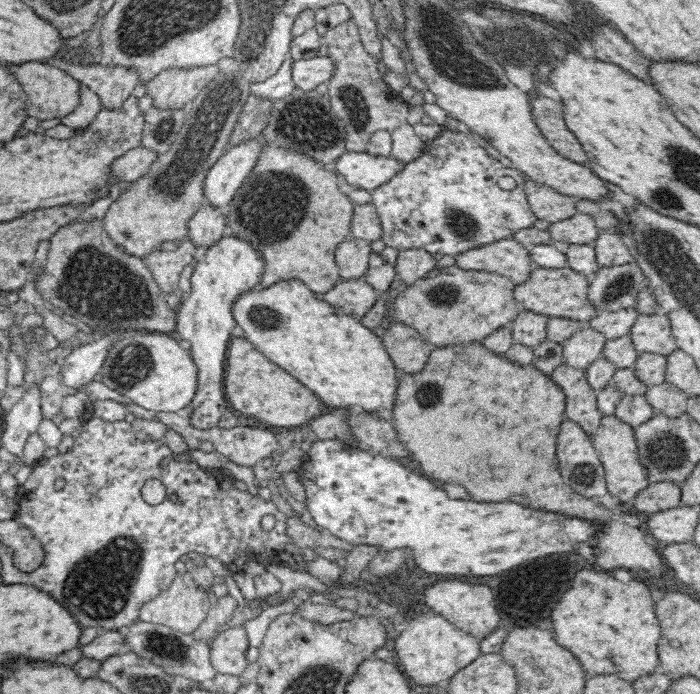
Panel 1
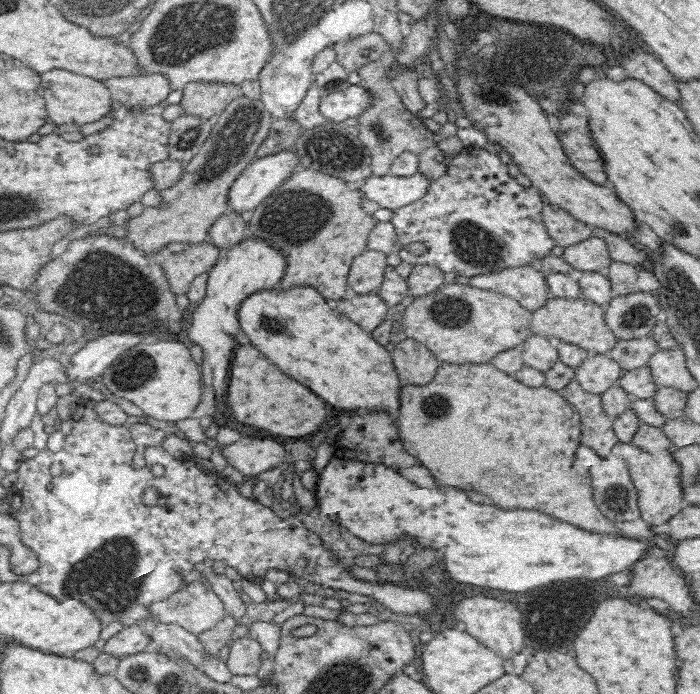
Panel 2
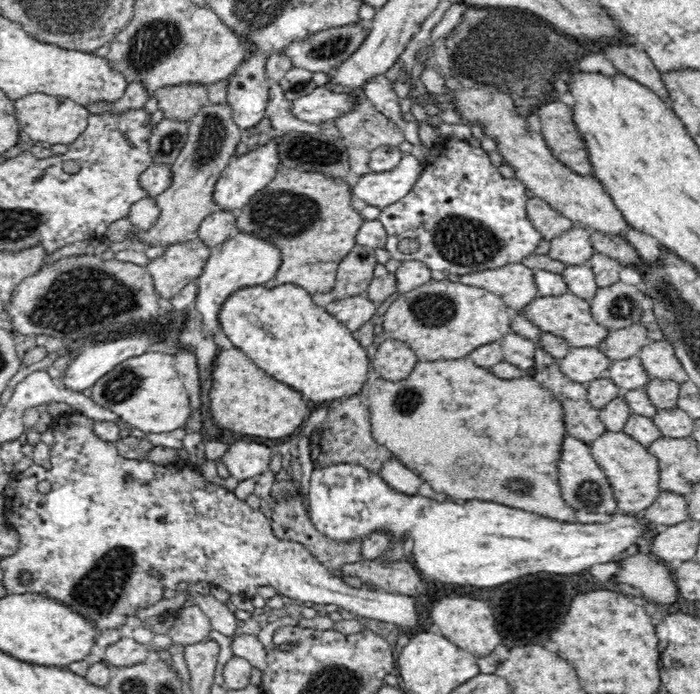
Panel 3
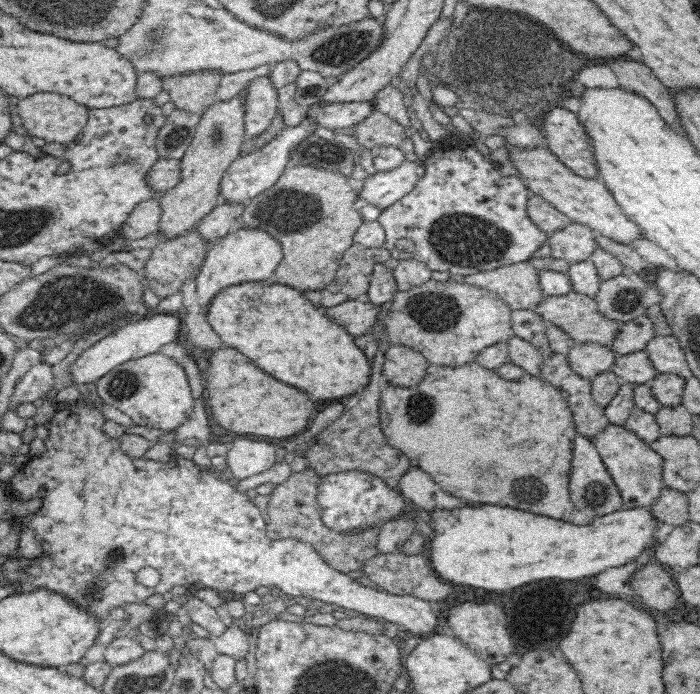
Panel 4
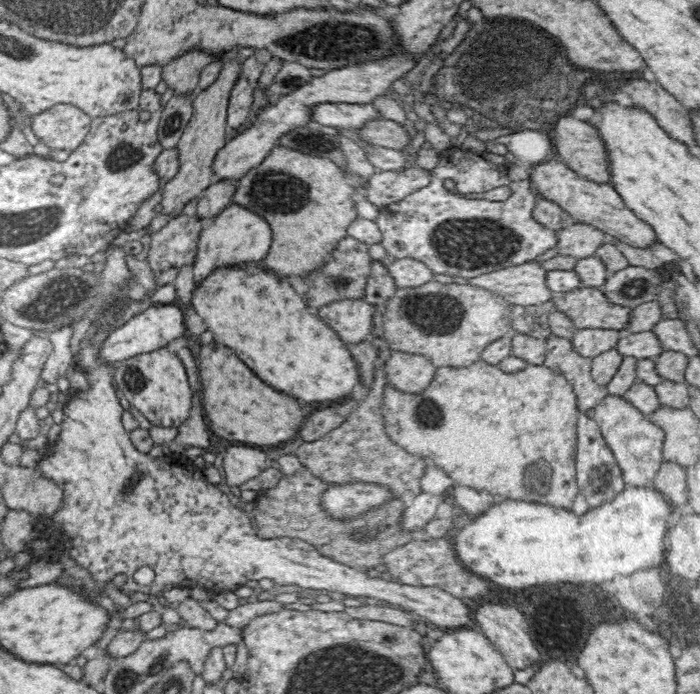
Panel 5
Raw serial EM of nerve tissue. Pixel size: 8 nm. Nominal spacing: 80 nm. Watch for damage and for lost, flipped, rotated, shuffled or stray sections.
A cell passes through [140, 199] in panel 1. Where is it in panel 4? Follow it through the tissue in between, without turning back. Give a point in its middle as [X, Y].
[219, 139]

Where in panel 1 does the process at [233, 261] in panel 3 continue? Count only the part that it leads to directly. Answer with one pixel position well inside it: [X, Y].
[206, 319]

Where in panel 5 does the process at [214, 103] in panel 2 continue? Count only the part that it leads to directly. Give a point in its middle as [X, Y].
[184, 74]

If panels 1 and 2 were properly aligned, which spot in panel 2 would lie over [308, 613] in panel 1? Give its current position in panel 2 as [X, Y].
[329, 619]

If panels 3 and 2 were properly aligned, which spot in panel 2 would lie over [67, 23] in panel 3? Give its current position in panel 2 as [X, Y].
[99, 2]

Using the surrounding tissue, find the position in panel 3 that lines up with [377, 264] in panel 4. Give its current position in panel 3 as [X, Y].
[382, 262]

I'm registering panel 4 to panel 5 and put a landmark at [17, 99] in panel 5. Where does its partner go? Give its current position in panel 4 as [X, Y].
[9, 90]

